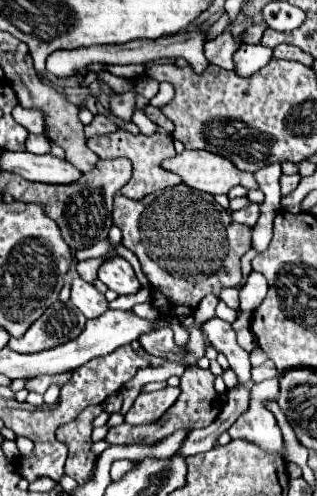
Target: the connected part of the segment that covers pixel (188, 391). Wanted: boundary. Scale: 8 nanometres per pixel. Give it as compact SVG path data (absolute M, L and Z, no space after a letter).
M187 367L185 373L181 375L181 395L179 399L171 405L171 409L167 409L167 413L155 421L153 425L145 425L145 427L131 427L129 425L129 435L127 439L131 441L145 441L145 443L155 443L163 437L169 437L171 433L179 431L179 429L201 429L211 425L217 415L219 415L219 407L221 407L221 395L213 389L213 373L209 369L201 369L201 367Z

